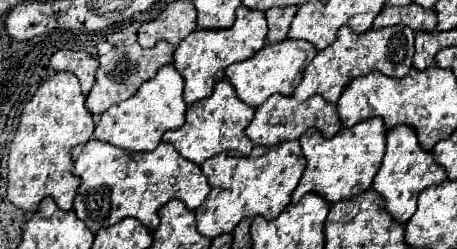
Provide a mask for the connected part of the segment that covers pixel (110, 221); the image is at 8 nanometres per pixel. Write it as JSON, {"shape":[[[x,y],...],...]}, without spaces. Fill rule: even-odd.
{"shape":[[[89,139],[87,143],[73,147],[73,163],[75,175],[81,179],[73,211],[95,233],[115,225],[123,217],[135,217],[153,231],[159,225],[157,211],[169,199],[181,199],[187,209],[195,211],[209,193],[209,183],[201,167],[183,159],[175,153],[175,147],[167,143],[159,143],[153,151],[131,153],[97,139]]]}

